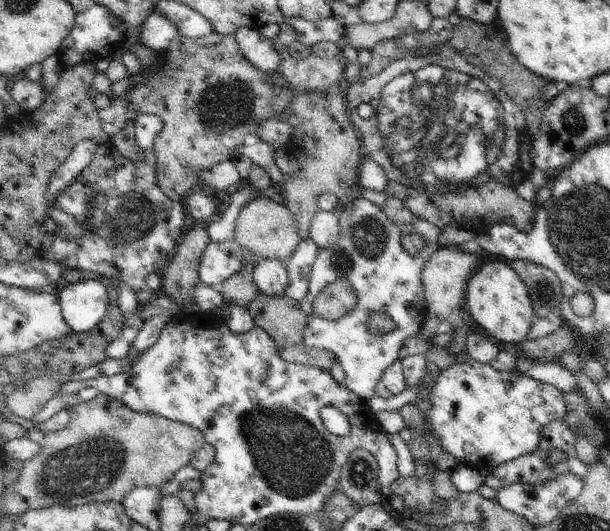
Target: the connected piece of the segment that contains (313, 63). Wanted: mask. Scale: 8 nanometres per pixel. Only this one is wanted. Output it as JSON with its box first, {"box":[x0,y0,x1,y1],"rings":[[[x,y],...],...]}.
{"box":[272,38,345,93],"rings":[[[277,38],[272,40],[280,56],[282,64],[277,68],[297,93],[303,91],[324,90],[331,84],[343,84],[345,62],[341,58],[320,58],[308,55],[296,60],[290,56],[287,48],[277,44]]]}

